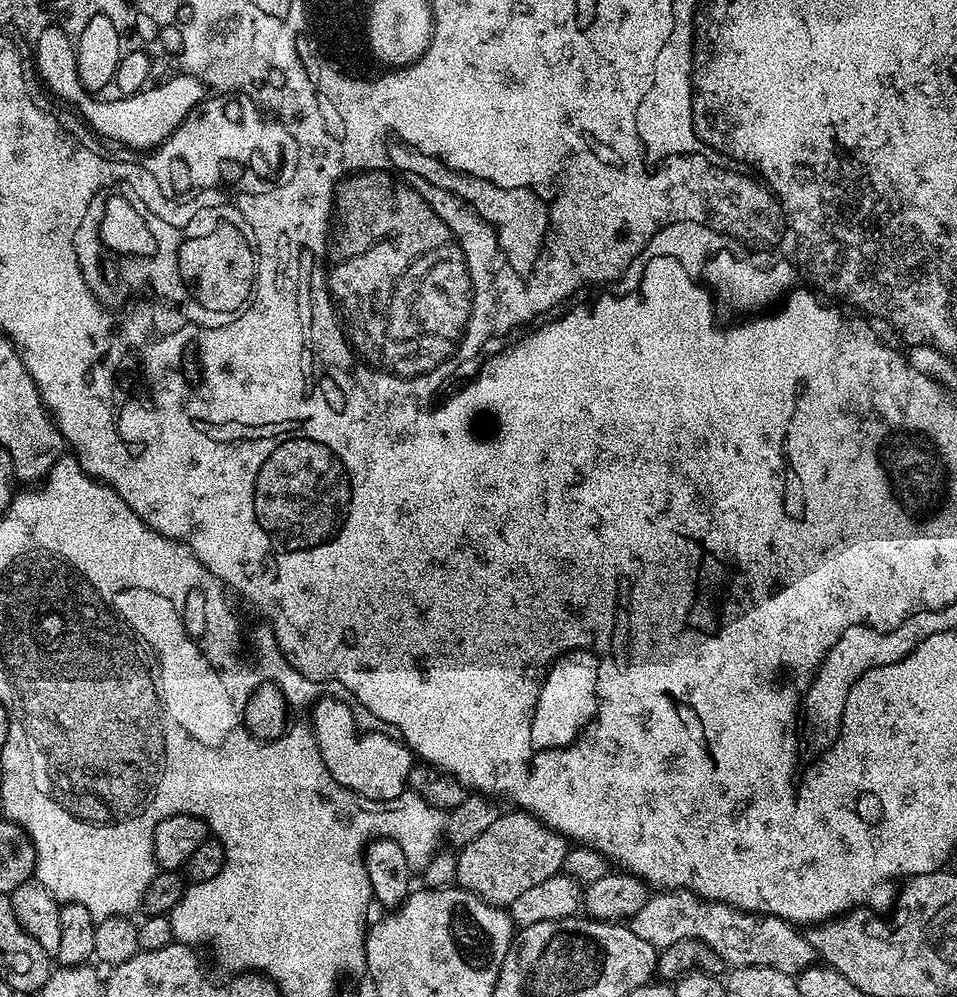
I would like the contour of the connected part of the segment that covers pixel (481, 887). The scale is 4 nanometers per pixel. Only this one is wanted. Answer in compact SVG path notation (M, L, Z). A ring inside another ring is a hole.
M508 811L490 822L490 830L463 845L456 858L456 884L487 904L497 906L511 906L514 898L519 898L525 890L538 886L538 882L546 882L546 878L561 875L563 860L570 849L565 837L548 828L531 812Z

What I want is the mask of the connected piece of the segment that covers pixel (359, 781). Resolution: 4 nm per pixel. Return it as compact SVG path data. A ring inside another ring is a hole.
M321 695L310 709L312 733L318 742L326 770L346 790L371 800L393 800L408 788L414 753L403 740L384 732L360 732L351 703L343 704L332 696ZM392 735L392 736L387 736Z

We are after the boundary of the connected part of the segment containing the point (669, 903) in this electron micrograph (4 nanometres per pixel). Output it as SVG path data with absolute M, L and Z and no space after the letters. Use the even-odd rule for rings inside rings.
M660 890L649 895L642 910L632 915L630 927L638 938L650 942L658 950L683 939L696 939L732 968L770 966L770 970L782 970L782 974L798 977L818 960L814 946L810 946L807 935L802 934L797 925L777 916L743 912L683 890Z

